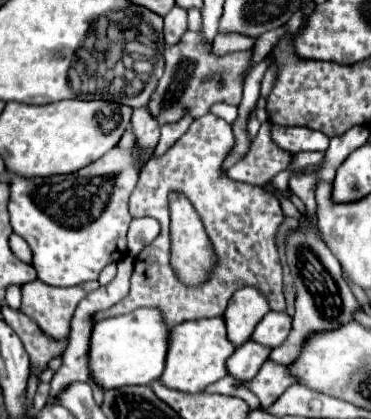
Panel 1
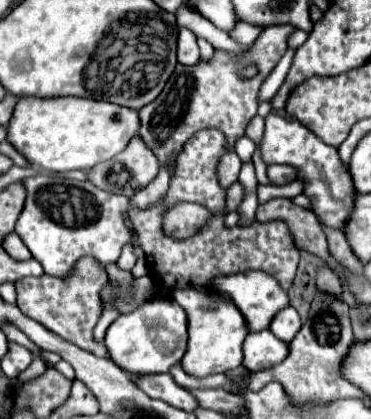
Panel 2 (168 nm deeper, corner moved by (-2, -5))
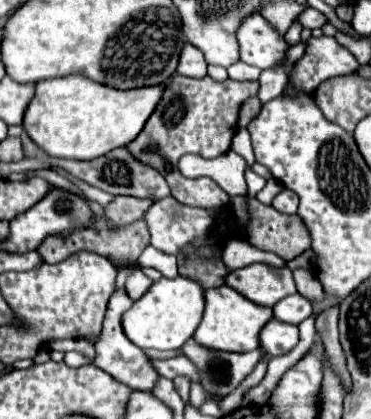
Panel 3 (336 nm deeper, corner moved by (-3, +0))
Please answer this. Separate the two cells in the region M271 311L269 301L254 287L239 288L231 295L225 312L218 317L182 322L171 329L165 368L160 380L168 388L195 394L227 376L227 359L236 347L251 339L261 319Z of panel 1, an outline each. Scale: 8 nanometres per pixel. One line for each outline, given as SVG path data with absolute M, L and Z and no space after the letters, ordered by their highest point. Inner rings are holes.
M243 287L234 292L222 314L226 322L226 334L232 345L239 347L251 339L257 324L269 311L269 301L259 289Z
M223 315L182 322L171 329L165 368L160 376L161 382L172 390L195 394L206 391L206 387L212 382L227 376L226 362L235 352L236 346L232 345L226 332Z

